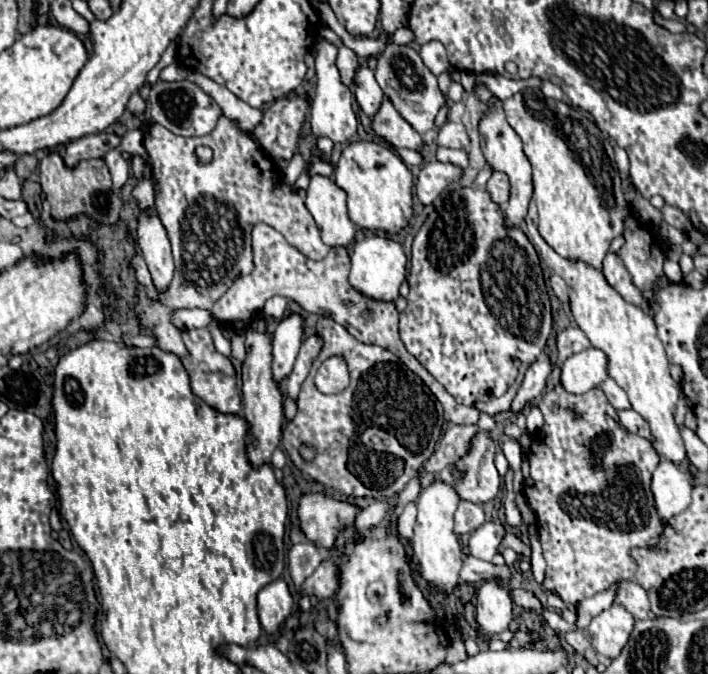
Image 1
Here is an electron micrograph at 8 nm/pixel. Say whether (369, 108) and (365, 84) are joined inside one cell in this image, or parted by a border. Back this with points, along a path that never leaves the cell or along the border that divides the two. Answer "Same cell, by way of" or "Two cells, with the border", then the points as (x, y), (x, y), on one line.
Same cell, by way of (366, 105), (372, 92)

